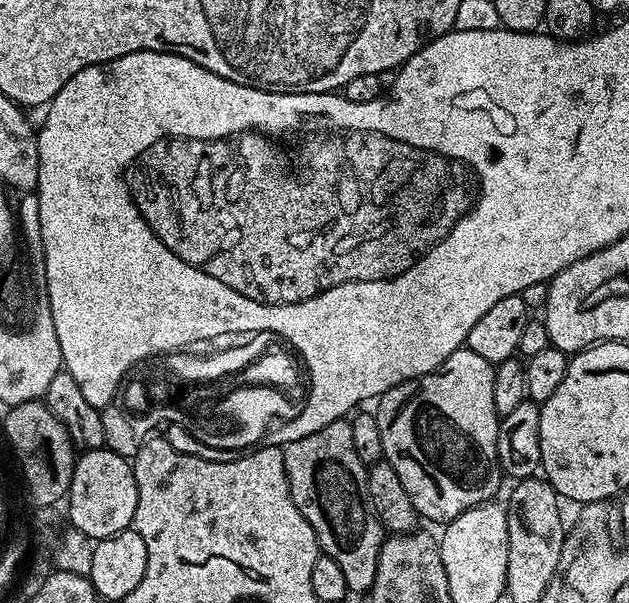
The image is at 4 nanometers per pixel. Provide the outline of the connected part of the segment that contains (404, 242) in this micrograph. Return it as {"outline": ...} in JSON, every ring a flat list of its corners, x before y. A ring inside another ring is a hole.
{"outline":[[504,27,493,30,453,29,444,33,439,39,435,39,430,45,425,45,410,61,406,61,400,69,396,70,394,77,397,78,394,79,393,86,390,89,388,86,387,92,371,103,351,103,337,91,332,93,278,93,270,91,268,88,252,89,250,85,240,85,231,79,223,79,219,75,199,67,199,63,191,63,191,59,183,59,174,53,156,53,146,49,141,49,137,53,128,53,105,65,92,65,74,75,59,91,59,95,55,95,49,102,47,106,49,114,46,115,45,122,39,125,37,135,39,183,35,194,39,199,42,253,45,256,43,290,50,299,51,316,55,321,55,330,59,337,64,372,69,373,71,379,75,379,75,383,79,383,79,391,83,391,87,403,91,403,91,407,96,409,104,409,118,396,119,390,126,380,125,372,128,371,129,365,137,365,140,361,147,360,148,357,159,356,160,353,160,357,171,354,192,343,194,338,220,335,224,330,270,329,276,334,282,334,293,340,299,346,300,353,307,358,307,365,311,367,309,379,311,399,296,410,297,417,283,422,282,425,281,422,274,424,273,428,264,434,265,445,284,447,295,439,303,439,303,435,311,435,311,431,319,431,319,427,327,427,327,423,342,420,346,414,360,406,357,405,360,401,369,401,372,397,373,400,380,398,381,394,393,389,396,385,402,385,404,381,410,381,435,371,435,367,442,365,453,352,465,345,471,327,475,327,475,323,479,323,482,315,490,307,495,307,495,303,499,303,499,299,518,296,523,291,523,287,531,287,531,283,548,283,553,280,555,275,559,275,559,271,563,271,567,267,571,267,571,263,583,259,585,256,582,253,441,253,441,245,437,245,437,241,445,241,445,233,449,233,449,229,433,229,433,225,449,225,449,221,433,221,433,217,425,217,425,213,421,213,421,209,413,209,413,205,421,205,421,201,425,201,425,197,421,197,421,193,417,193,417,189,421,189,421,181,425,181,425,169,429,169,429,161,433,161,433,165,437,165,437,161,441,161,441,157,437,157,437,133,453,133,453,113,457,113,457,109,461,109,461,105,469,105,469,109,477,109,477,121,469,121,469,129,485,129,485,121,481,121,481,117,485,117,485,113,481,113,481,109,485,109,485,89,481,89,481,85,489,85,489,61,493,61,493,85,497,85,497,61,521,61,521,57,517,57,517,53,525,53,525,61,529,61,529,53,553,53,553,49,545,49,545,45,541,45,541,49,533,49,533,45,529,45,529,49,521,49,521,41,533,41,533,32,516,33]]}

